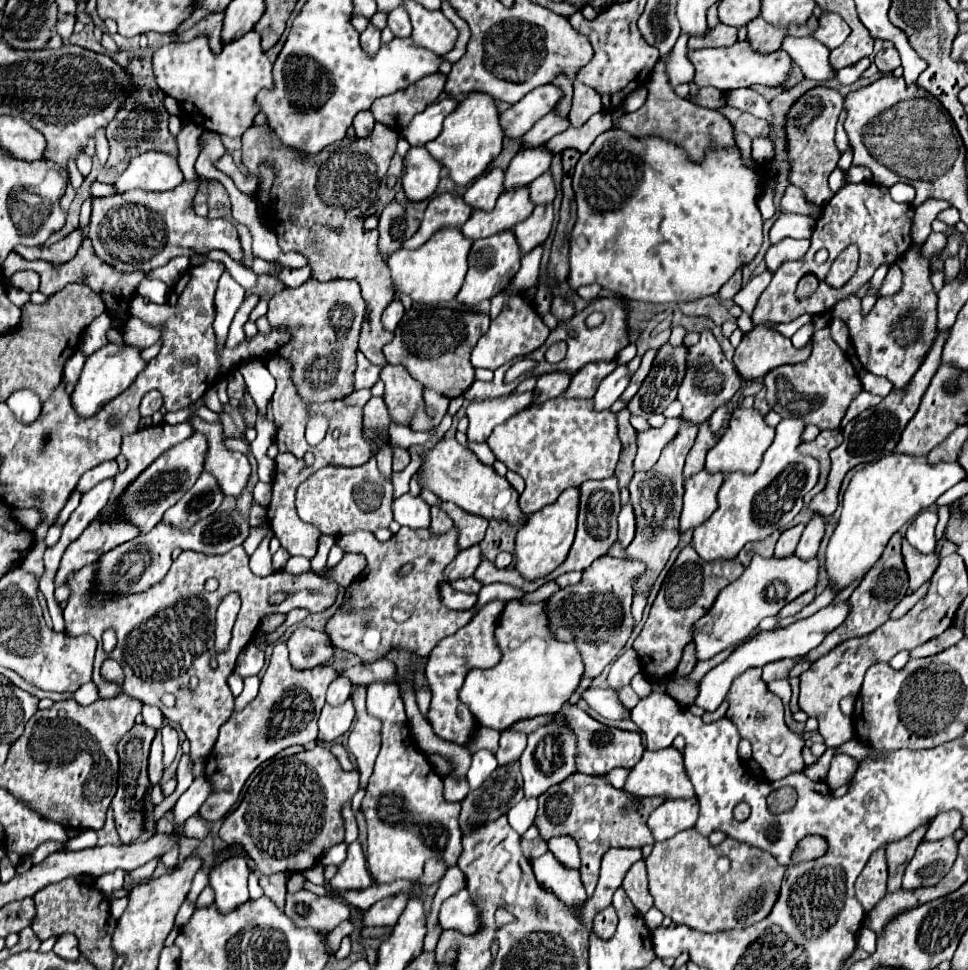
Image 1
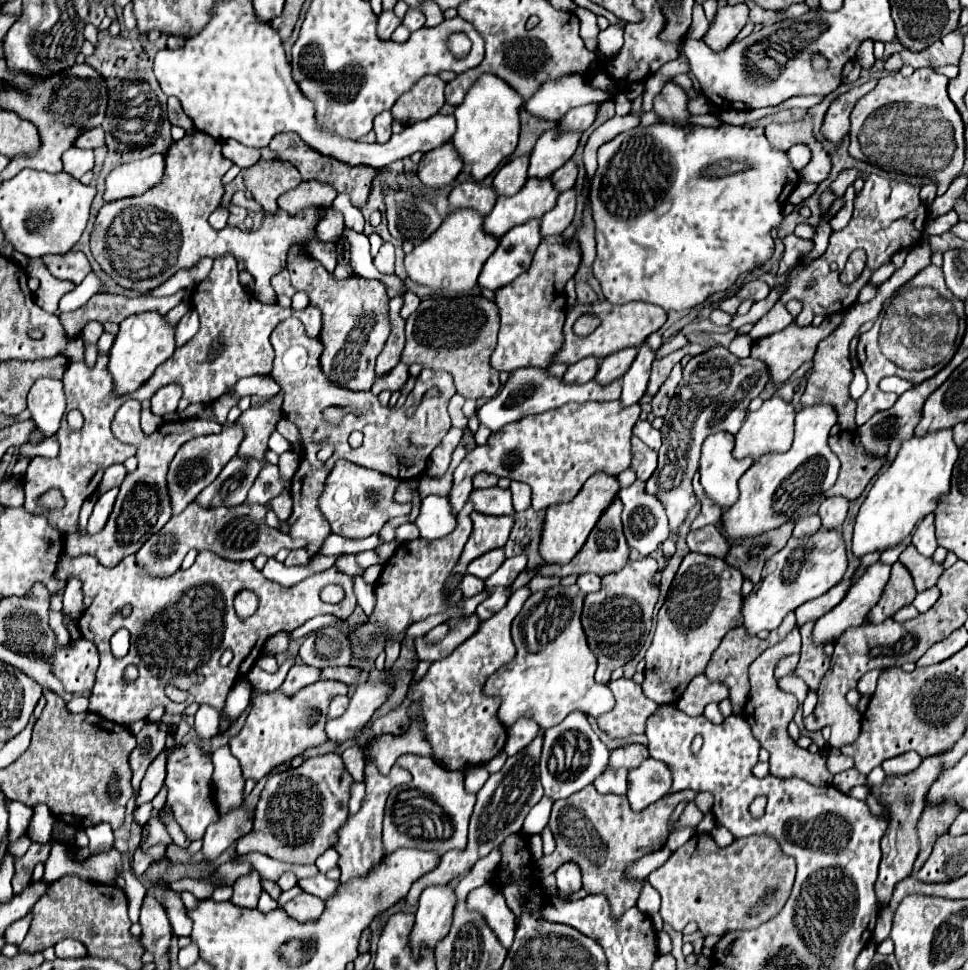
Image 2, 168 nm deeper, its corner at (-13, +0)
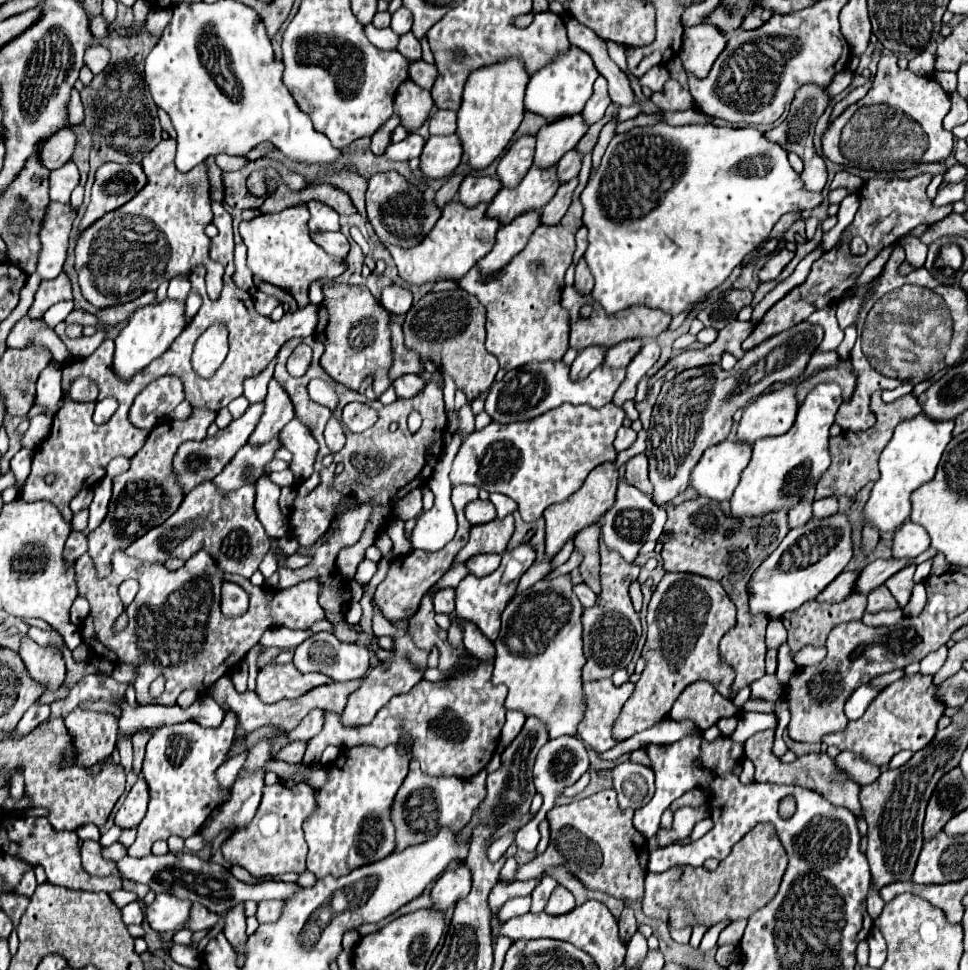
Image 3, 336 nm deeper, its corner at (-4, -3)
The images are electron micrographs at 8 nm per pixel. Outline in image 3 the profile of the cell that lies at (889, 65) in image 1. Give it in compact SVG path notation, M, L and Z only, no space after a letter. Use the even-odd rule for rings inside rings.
M924 50L916 58L908 62L908 70L918 76L932 76L934 74L934 52Z

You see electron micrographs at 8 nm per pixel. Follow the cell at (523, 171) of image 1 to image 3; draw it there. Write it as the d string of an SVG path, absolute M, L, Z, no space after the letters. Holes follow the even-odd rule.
M580 114L566 116L556 120L556 124L546 124L536 134L536 154L534 166L550 168L558 164L558 160L576 148L578 140L584 136L588 126L582 122Z

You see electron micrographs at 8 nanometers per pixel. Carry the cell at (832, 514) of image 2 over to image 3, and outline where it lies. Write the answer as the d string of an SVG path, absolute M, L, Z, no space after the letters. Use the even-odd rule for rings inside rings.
M834 496L830 498L822 498L822 500L814 500L812 504L812 512L816 518L826 518L838 512L838 500Z

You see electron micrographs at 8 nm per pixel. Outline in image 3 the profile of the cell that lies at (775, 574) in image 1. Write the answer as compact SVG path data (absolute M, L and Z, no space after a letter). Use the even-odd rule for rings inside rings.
M834 514L828 518L812 518L802 528L794 528L780 542L776 552L772 552L762 566L750 578L750 612L780 618L788 610L800 608L804 602L814 600L850 562L852 540L850 524L844 514Z

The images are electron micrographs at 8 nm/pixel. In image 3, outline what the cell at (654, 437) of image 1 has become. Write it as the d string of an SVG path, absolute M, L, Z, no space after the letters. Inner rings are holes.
M622 426L622 428L618 430L618 434L616 434L614 448L620 452L620 450L626 450L626 448L630 448L634 442L636 442L636 432L634 432L632 428L626 428L626 426Z

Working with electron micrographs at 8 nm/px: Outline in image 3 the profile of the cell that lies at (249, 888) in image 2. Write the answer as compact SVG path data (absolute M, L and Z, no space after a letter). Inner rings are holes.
M244 902L234 904L232 908L228 908L228 912L224 914L224 934L228 938L228 942L242 950L244 942L246 942L246 914L244 914Z

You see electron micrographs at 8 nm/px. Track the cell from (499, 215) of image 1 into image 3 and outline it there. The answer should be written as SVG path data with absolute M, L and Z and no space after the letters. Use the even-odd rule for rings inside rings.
M532 166L516 188L502 188L494 196L494 200L488 204L486 216L498 218L500 226L506 226L524 212L542 210L552 200L558 186L556 168Z

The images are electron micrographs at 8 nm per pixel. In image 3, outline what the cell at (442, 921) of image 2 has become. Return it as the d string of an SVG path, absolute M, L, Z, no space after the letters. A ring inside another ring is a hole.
M460 866L458 870L446 870L432 886L430 890L430 900L432 908L430 912L446 912L452 908L460 898L470 892L472 886L472 874L466 866Z

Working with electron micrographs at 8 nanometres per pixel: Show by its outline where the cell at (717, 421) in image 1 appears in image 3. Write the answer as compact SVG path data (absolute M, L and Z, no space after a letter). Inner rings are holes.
M728 440L710 446L694 466L690 474L690 486L698 492L698 496L706 496L718 502L730 500L740 472L750 462L750 452L750 444Z

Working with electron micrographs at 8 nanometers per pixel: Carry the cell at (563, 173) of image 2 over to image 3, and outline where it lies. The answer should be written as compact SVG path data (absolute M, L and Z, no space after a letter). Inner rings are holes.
M570 150L566 156L562 156L562 160L556 164L558 168L558 182L560 184L566 184L568 180L576 178L578 172L580 172L580 156L576 150Z

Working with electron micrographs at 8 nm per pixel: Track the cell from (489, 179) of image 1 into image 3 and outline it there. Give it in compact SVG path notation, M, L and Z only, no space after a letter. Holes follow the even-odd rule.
M524 136L524 138L518 138L508 148L508 152L504 154L496 170L496 176L502 182L502 186L516 188L516 184L520 184L520 180L526 176L526 172L532 166L534 144L536 144L534 136Z

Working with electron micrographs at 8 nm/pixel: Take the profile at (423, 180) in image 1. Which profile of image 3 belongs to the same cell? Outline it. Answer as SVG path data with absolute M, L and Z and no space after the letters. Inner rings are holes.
M456 134L430 136L420 156L420 172L426 178L448 178L454 174L460 158L462 146Z

